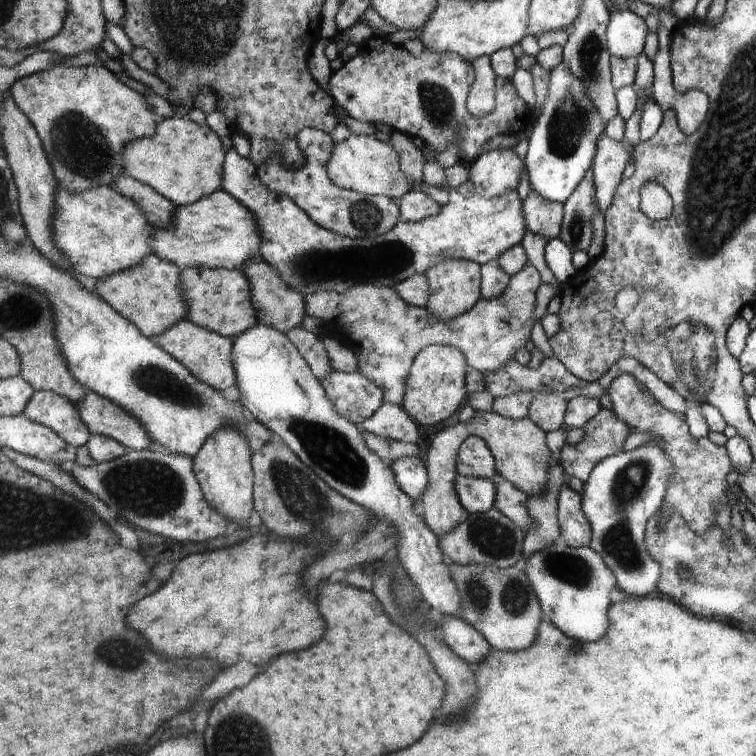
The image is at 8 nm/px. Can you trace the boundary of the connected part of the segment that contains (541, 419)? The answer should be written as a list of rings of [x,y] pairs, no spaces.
[[[540,392],[534,395],[527,417],[531,418],[532,422],[535,422],[536,426],[540,426],[542,430],[550,432],[562,427],[566,409],[566,398],[562,398],[560,394]]]

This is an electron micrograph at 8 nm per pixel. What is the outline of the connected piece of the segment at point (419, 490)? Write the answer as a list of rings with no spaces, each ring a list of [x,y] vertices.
[[[416,456],[398,458],[390,465],[395,474],[396,484],[404,491],[404,494],[411,499],[422,499],[422,494],[428,487],[427,465]]]

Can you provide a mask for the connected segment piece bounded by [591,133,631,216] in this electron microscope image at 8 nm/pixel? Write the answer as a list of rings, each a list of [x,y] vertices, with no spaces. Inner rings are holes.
[[[606,133],[602,134],[602,138],[598,140],[598,150],[595,152],[595,160],[591,166],[597,205],[602,216],[612,204],[612,198],[622,182],[622,172],[630,159],[630,146],[626,139],[616,142]]]

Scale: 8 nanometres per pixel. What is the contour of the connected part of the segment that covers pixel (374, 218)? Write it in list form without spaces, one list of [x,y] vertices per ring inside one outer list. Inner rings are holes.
[[[312,128],[303,129],[298,134],[298,143],[300,150],[303,150],[306,156],[306,164],[298,170],[284,168],[282,158],[278,154],[270,156],[270,162],[262,164],[256,169],[256,174],[263,182],[264,186],[272,192],[286,194],[296,202],[304,214],[312,219],[318,226],[336,234],[348,236],[351,239],[372,240],[382,234],[388,233],[402,220],[402,212],[399,210],[399,204],[384,196],[372,196],[362,194],[356,191],[344,189],[336,186],[336,183],[328,174],[328,162],[331,161],[332,150],[334,150],[335,141],[331,135],[326,132],[320,132]]]

